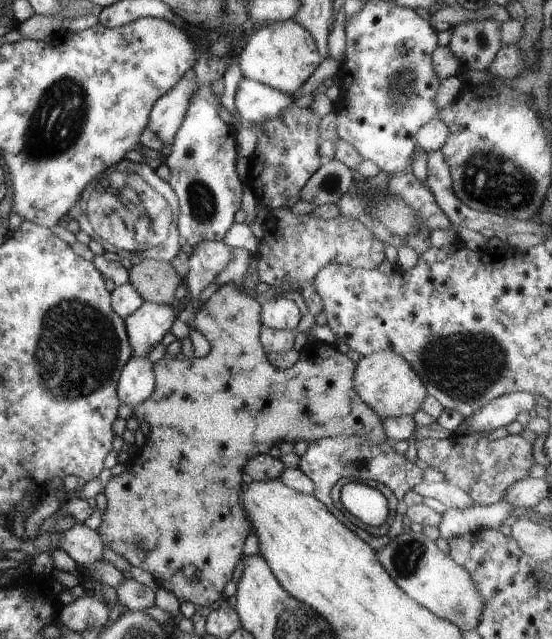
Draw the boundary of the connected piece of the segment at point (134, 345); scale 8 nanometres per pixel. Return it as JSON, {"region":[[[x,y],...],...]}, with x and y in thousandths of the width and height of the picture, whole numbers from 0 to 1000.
{"region":[[[263,471],[252,484],[225,499],[239,556],[268,562],[268,549],[293,535],[319,501],[319,487],[310,476]]]}

